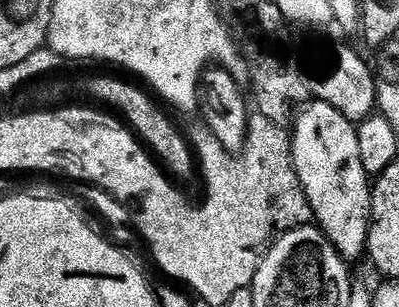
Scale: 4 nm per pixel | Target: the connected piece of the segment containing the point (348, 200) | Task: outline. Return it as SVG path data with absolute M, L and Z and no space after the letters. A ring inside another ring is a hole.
M313 101L296 112L291 138L295 173L303 185L316 226L329 238L342 259L352 261L360 255L362 258L369 241L373 189L371 176L363 169L363 160L359 158L359 137L355 124L343 117L339 109Z

